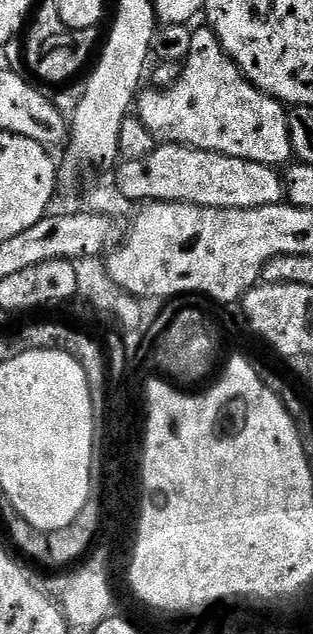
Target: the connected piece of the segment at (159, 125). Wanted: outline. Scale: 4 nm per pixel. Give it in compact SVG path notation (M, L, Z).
M208 26L201 27L194 28L192 50L184 61L182 77L165 90L143 91L136 100L136 115L142 119L155 141L164 144L186 144L190 148L271 166L289 165L294 151L288 134L287 105L267 92L261 92L251 80L247 80L218 41L217 34Z

